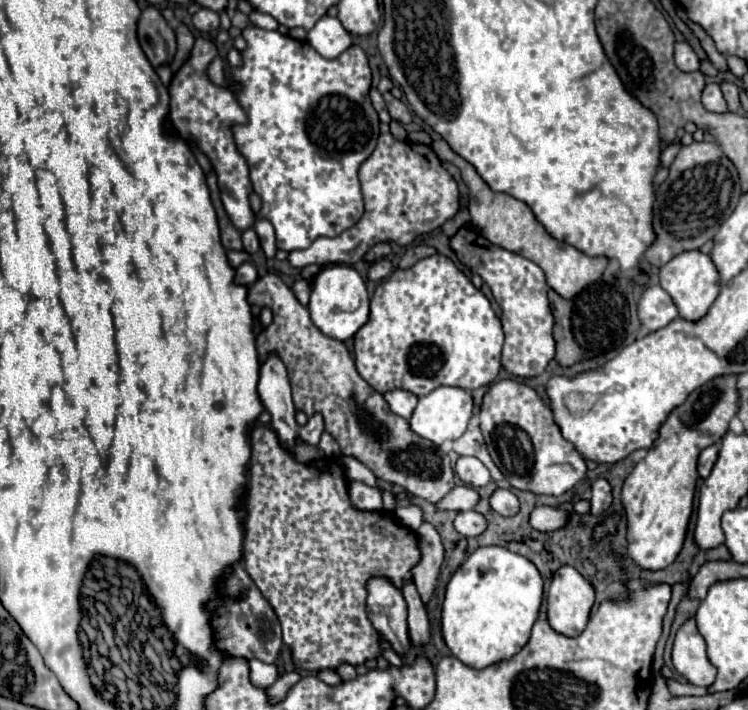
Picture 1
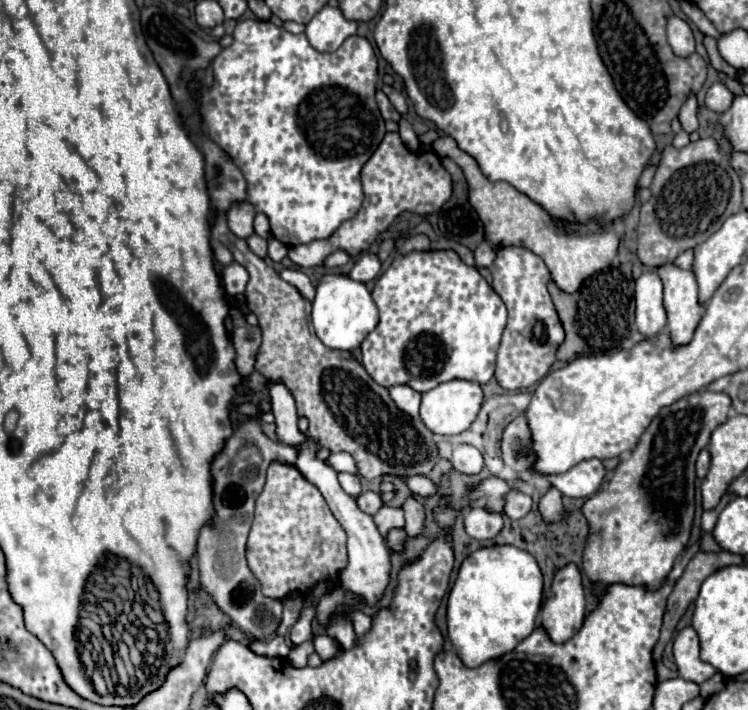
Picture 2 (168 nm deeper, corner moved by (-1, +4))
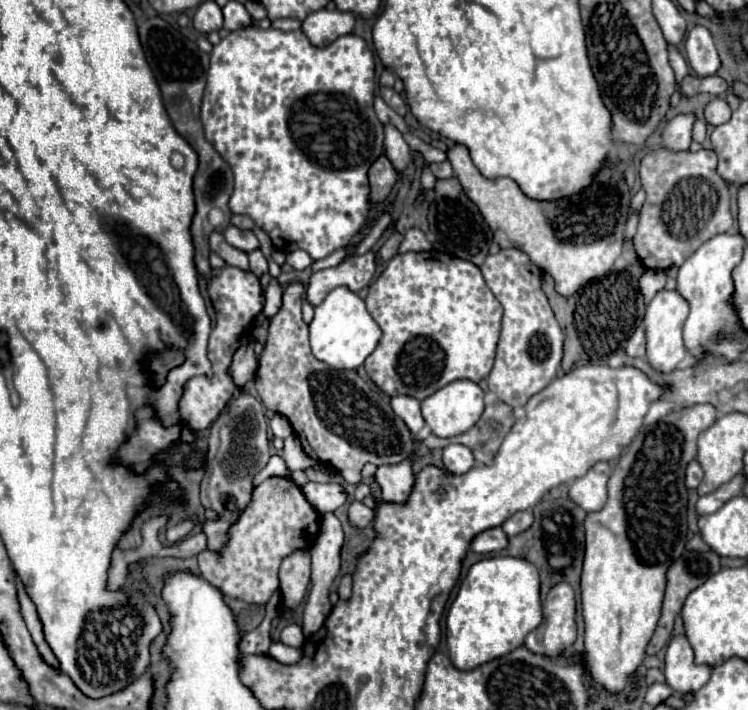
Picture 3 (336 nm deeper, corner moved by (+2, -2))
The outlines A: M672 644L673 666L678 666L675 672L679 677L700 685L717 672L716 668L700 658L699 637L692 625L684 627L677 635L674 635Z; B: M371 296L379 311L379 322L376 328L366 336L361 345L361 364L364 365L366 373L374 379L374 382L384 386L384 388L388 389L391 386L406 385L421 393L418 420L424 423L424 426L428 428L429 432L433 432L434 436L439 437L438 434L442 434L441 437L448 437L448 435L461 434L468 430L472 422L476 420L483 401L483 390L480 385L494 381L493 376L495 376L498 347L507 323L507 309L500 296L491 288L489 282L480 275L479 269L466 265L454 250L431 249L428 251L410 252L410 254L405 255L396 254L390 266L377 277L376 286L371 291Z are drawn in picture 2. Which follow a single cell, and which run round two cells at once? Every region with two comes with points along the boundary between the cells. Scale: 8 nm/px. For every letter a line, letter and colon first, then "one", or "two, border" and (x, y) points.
A: one
B: two, border (479, 385), (468, 379), (454, 378), (438, 383), (421, 393)

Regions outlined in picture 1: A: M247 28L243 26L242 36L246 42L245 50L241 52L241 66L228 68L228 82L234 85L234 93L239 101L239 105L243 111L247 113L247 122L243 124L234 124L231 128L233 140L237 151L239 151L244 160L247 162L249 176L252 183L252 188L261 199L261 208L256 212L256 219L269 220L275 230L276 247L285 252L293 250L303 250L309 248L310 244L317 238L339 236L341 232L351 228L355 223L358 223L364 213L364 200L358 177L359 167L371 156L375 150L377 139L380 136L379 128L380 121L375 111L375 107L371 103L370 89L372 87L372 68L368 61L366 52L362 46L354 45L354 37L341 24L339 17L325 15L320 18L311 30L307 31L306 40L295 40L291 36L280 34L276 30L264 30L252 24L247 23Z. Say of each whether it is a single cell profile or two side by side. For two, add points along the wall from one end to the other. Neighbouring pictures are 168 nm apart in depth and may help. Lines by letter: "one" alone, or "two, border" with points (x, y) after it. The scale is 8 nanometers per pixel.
A: two, border (306, 40), (328, 59), (334, 58), (347, 47), (353, 45)

